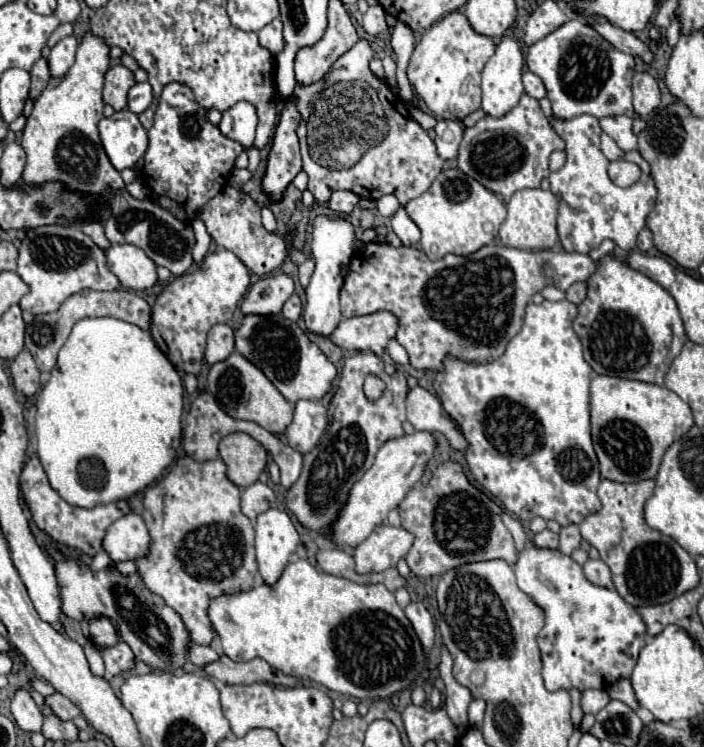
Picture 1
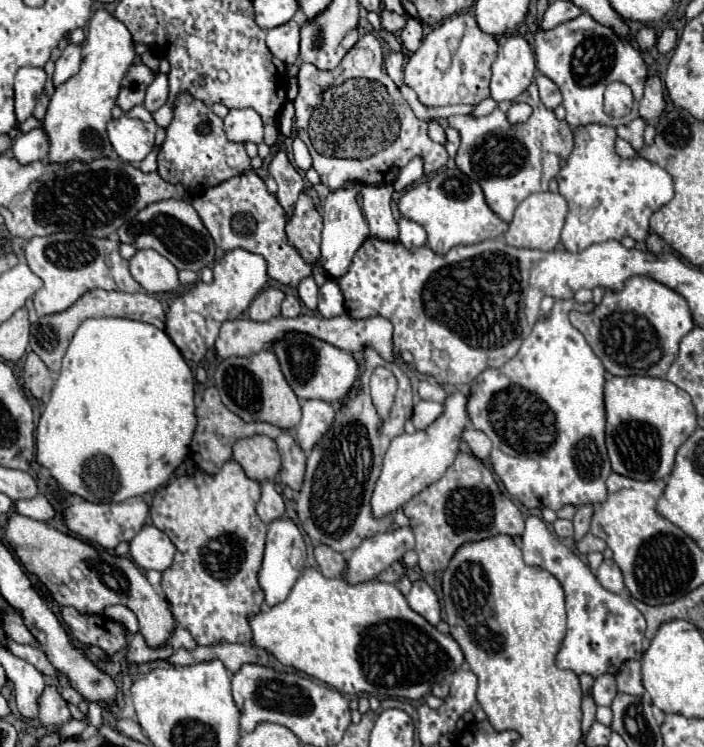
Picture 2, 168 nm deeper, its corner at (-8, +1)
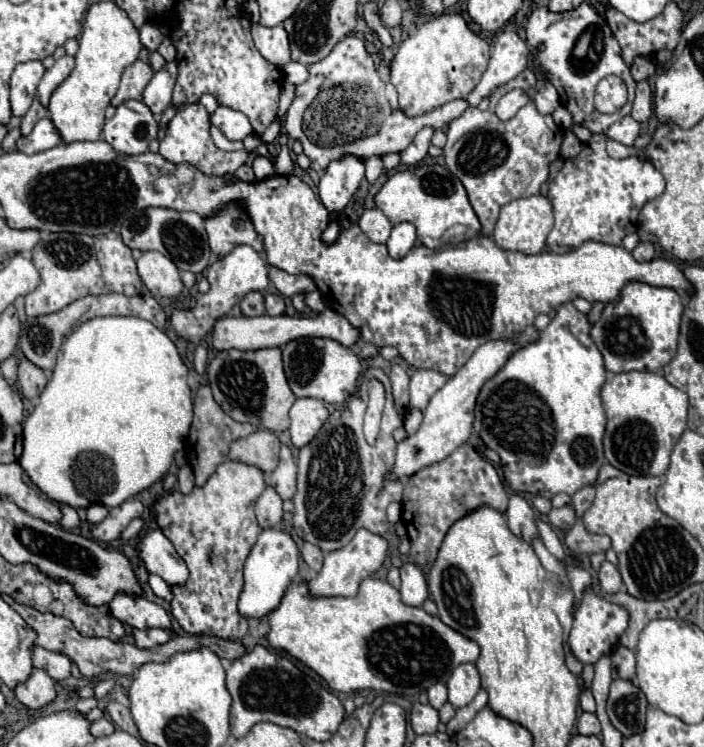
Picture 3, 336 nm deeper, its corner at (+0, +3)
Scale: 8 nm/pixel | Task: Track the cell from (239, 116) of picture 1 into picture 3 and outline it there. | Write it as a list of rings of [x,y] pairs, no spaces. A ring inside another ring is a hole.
[[[221,105],[211,115],[211,123],[231,141],[243,141],[247,135],[253,133],[253,127],[243,113],[233,111],[229,107],[221,107]]]

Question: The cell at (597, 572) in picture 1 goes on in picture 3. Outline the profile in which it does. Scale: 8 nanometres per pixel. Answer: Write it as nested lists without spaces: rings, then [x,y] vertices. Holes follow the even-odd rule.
[[[605,561],[601,565],[601,571],[599,571],[599,583],[607,593],[617,593],[621,589],[621,585],[623,585],[619,569],[615,565],[611,565],[609,561]]]

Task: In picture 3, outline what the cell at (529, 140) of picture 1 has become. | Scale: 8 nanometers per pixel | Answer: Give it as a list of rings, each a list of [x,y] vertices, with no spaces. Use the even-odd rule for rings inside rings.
[[[525,69],[517,79],[505,83],[491,95],[487,111],[469,107],[461,117],[447,125],[447,143],[443,147],[447,169],[463,183],[469,201],[481,221],[481,233],[491,235],[499,217],[499,209],[519,197],[531,197],[539,193],[541,183],[549,177],[549,165],[559,157],[559,147],[565,131],[555,125],[551,115],[541,115],[535,109],[535,73]],[[511,89],[523,89],[531,101],[519,109],[519,113],[507,121],[497,119],[495,105],[501,95]]]

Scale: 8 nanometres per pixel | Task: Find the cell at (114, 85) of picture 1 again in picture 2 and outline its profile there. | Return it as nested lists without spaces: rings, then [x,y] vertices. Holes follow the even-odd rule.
[[[143,63],[131,65],[129,71],[123,77],[121,91],[119,91],[119,97],[117,97],[117,105],[123,111],[129,111],[131,107],[141,105],[143,97],[145,97],[145,91],[147,91],[149,83],[153,81],[153,77],[155,77],[153,71],[149,67],[145,67]]]

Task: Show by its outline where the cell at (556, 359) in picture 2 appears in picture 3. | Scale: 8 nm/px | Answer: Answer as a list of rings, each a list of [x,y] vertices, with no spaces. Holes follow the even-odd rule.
[[[563,303],[557,307],[557,315],[551,319],[547,329],[541,331],[541,337],[515,351],[505,367],[493,379],[489,379],[479,393],[475,407],[475,433],[489,449],[499,453],[505,479],[517,493],[531,493],[551,499],[557,493],[573,495],[581,487],[597,481],[597,471],[605,461],[605,411],[599,391],[605,383],[607,369],[589,331],[591,323],[587,317],[579,313],[573,303]]]

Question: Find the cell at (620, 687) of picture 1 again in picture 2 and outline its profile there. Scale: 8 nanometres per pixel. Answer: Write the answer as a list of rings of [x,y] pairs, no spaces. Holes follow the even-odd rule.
[[[627,661],[619,673],[617,673],[617,687],[621,693],[627,695],[643,695],[643,683],[641,683],[641,663],[639,661]]]

